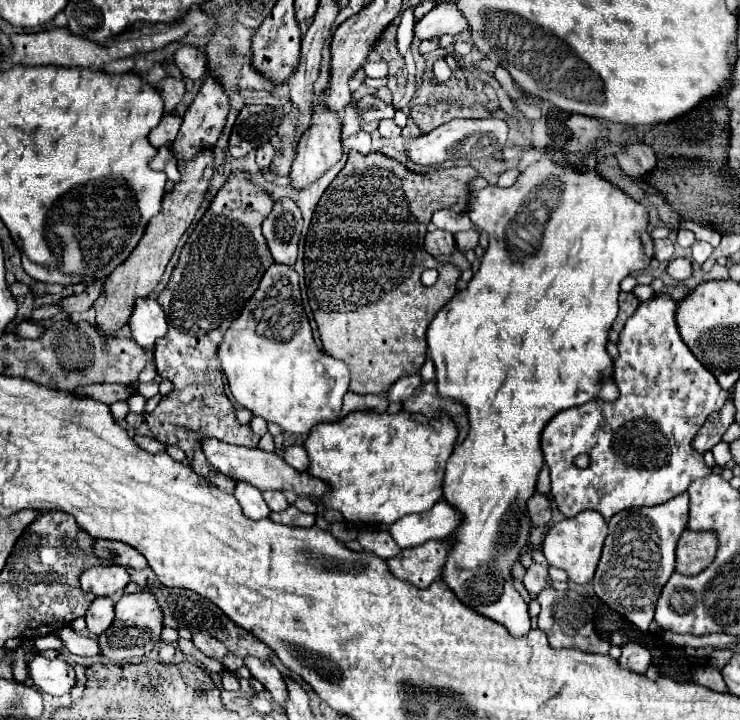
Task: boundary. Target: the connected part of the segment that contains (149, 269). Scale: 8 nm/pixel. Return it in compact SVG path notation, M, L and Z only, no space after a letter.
M210 147L210 149L196 153L196 157L178 163L178 169L182 173L182 179L174 185L172 191L168 191L164 195L162 211L150 219L150 223L144 231L144 237L140 239L140 243L132 251L132 255L108 275L108 279L104 281L102 293L94 303L96 321L100 325L100 331L104 331L104 333L112 333L116 327L124 325L130 317L132 307L134 307L134 299L148 297L148 293L162 279L162 273L164 273L180 237L184 235L184 231L192 223L200 203L204 201L204 195L208 193L212 173L214 173L214 149Z

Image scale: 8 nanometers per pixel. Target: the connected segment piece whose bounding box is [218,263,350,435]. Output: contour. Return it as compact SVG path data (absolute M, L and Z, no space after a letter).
M274 263L266 269L256 293L252 299L248 299L236 321L224 333L222 343L218 345L218 359L234 399L254 415L280 425L288 433L306 435L316 423L336 421L340 415L342 397L350 383L350 373L344 361L336 361L316 347L310 321L302 307L298 273L290 265Z

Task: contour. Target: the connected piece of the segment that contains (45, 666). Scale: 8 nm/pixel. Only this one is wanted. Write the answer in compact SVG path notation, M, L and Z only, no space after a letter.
M36 655L32 661L28 661L28 677L32 685L42 693L62 695L74 687L74 669L70 663L56 659L46 659L42 655Z

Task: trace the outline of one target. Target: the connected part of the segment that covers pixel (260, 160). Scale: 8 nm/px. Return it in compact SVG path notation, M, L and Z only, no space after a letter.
M266 143L264 147L260 147L260 149L256 151L255 159L259 169L268 169L270 163L272 163L272 157L274 157L274 149L272 149L270 143Z

